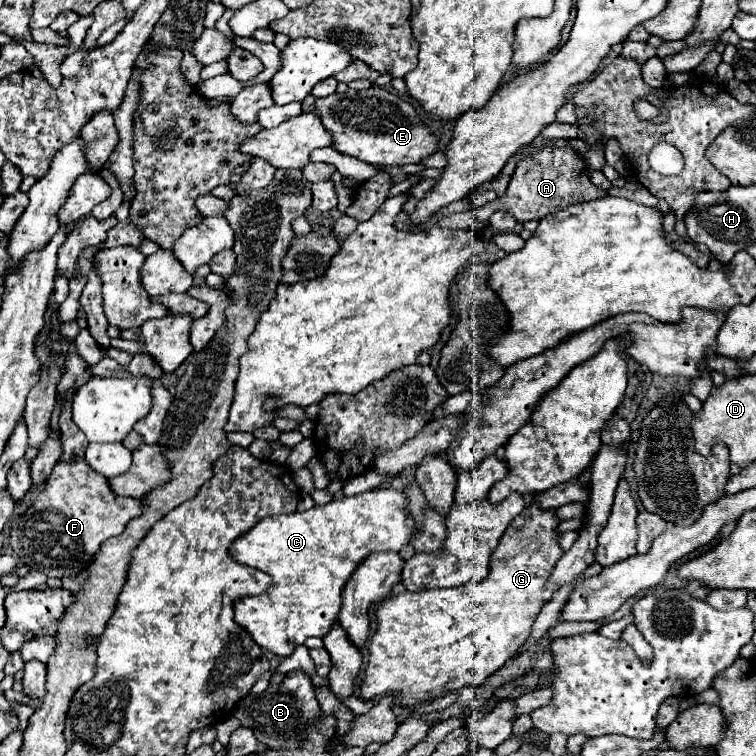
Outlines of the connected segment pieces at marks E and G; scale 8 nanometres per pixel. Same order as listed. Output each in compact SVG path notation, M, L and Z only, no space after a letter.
M371 86L369 90L347 90L345 94L331 94L313 102L327 132L331 132L333 148L341 154L359 158L375 166L403 166L419 164L429 154L437 152L437 140L431 130L419 120L417 110L399 96Z
M529 504L509 526L495 554L491 554L489 574L481 582L467 582L457 588L401 592L383 600L377 610L377 632L369 640L369 662L361 672L361 698L371 700L385 696L387 692L399 694L399 706L415 706L431 702L431 698L461 690L465 686L481 686L493 672L497 672L531 634L531 626L541 612L543 604L551 600L557 586L549 584L549 576L563 556L557 544L557 524L553 510L541 510L537 504Z

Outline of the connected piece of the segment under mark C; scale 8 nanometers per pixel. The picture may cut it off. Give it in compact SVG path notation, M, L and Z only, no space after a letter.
M377 488L357 496L345 496L343 500L331 500L329 504L313 506L305 512L263 518L231 544L229 554L233 556L233 560L269 574L273 578L273 584L259 596L235 600L235 622L243 626L243 630L247 630L255 644L259 644L263 650L287 658L307 638L323 638L331 630L341 608L341 590L363 558L367 558L371 552L399 552L403 546L409 544L413 534L415 522L407 510L407 496L393 488Z

